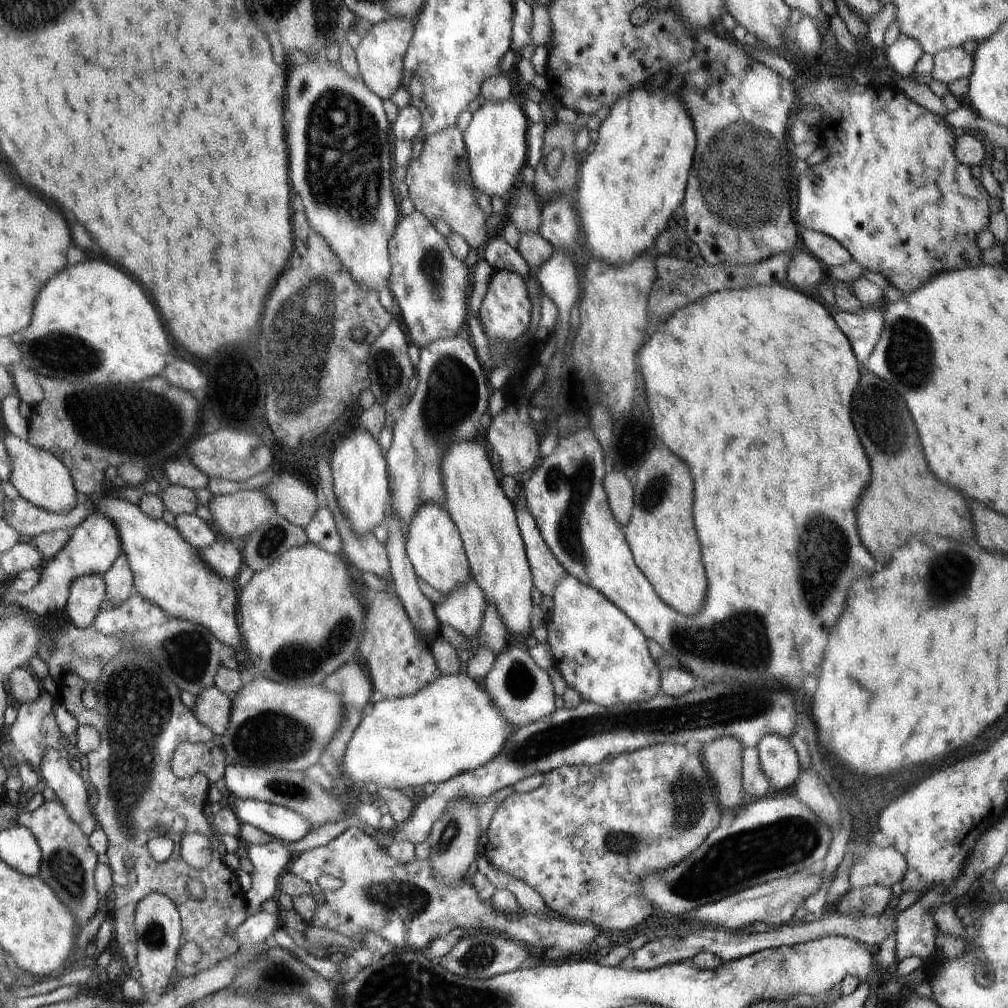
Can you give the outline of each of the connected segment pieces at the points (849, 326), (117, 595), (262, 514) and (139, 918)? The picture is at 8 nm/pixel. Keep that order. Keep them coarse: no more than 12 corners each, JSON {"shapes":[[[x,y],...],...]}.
{"shapes":[[[882,306],[833,318],[858,360],[868,360],[884,326]],[[124,552],[103,575],[106,603],[118,607],[134,594]],[[260,489],[212,497],[209,526],[248,537],[275,513]],[[170,898],[138,902],[136,966],[146,997],[176,974],[181,919]]]}

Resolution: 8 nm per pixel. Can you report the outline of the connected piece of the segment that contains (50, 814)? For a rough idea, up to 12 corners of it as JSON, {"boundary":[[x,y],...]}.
{"boundary":[[57,800],[14,824],[40,846],[39,878],[79,930],[98,912],[98,860]]}

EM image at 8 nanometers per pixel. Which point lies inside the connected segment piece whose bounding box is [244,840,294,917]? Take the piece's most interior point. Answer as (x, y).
(271, 859)

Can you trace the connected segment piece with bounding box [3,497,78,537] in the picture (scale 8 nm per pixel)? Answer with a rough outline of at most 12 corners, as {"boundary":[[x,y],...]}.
{"boundary":[[21,497],[3,518],[31,537],[78,524],[74,514],[48,512]]}

